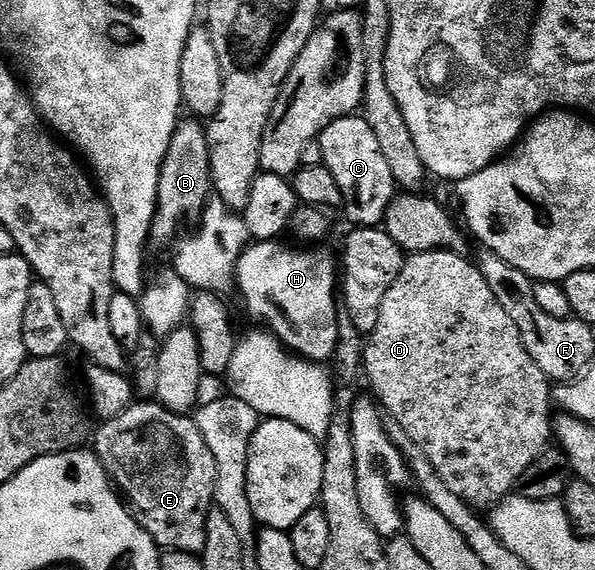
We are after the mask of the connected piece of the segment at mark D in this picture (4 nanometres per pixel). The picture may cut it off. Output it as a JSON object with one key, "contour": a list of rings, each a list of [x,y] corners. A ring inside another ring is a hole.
{"contour":[[[417,252],[408,255],[403,261],[403,269],[397,278],[397,282],[393,282],[393,286],[389,286],[389,294],[385,294],[385,302],[381,302],[381,318],[377,318],[377,326],[366,337],[365,347],[363,350],[363,371],[365,380],[371,383],[371,388],[375,391],[374,399],[381,405],[382,411],[386,413],[392,420],[396,420],[401,426],[401,430],[405,430],[405,434],[409,434],[409,438],[413,438],[413,442],[425,454],[425,458],[429,458],[429,462],[433,462],[433,470],[437,470],[437,474],[441,478],[441,482],[445,482],[445,486],[449,486],[449,490],[453,490],[453,494],[457,494],[465,501],[466,504],[478,506],[478,504],[487,504],[486,506],[494,506],[500,500],[506,500],[508,496],[516,491],[519,479],[525,474],[525,470],[529,470],[529,466],[533,466],[533,462],[537,462],[537,458],[541,453],[548,451],[549,445],[553,440],[553,384],[547,379],[545,374],[541,374],[537,362],[533,362],[533,358],[529,358],[529,350],[525,350],[525,342],[521,342],[521,334],[517,334],[517,326],[513,326],[513,318],[509,318],[509,314],[505,314],[505,310],[501,307],[501,302],[497,302],[497,298],[493,295],[493,290],[489,290],[489,282],[485,282],[485,278],[481,274],[478,263],[467,261],[466,255],[458,252]]]}

